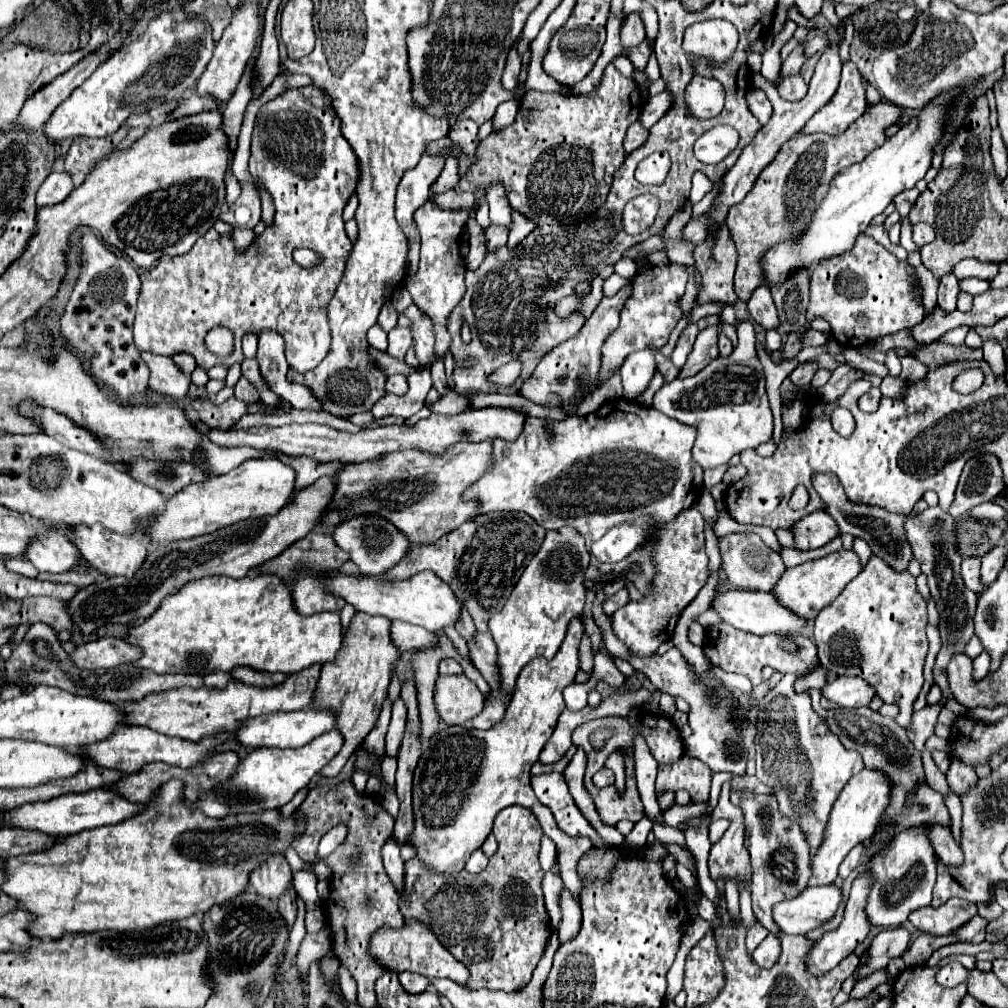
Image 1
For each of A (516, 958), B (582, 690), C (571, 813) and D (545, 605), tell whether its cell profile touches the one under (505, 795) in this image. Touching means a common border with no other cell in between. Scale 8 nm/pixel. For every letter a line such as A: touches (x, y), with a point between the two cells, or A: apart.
A: touches (524, 807)
B: touches (562, 694)
C: touches (553, 815)
D: touches (520, 672)

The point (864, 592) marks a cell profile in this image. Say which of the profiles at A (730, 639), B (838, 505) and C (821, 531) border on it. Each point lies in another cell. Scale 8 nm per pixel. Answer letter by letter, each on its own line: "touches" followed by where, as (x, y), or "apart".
A: touches (817, 652)
B: touches (888, 563)
C: apart

